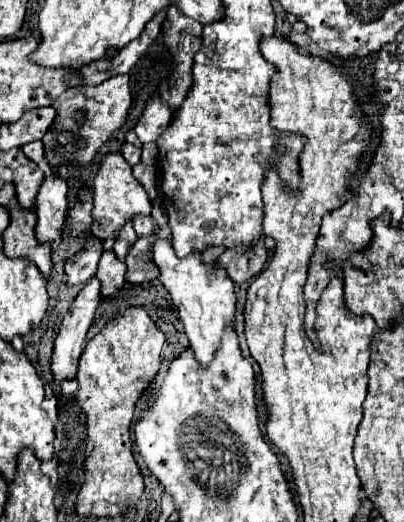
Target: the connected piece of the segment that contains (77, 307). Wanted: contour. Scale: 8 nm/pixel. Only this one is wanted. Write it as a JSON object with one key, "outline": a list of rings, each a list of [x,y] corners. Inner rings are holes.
{"outline":[[[94,276],[72,302],[56,336],[52,354],[52,372],[56,382],[62,382],[64,378],[74,378],[78,358],[84,350],[86,332],[94,320],[98,304],[100,304],[100,280]]]}

